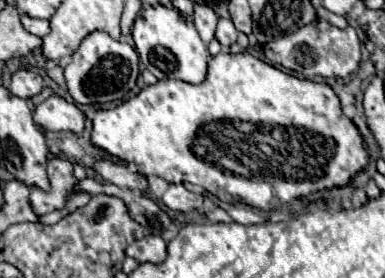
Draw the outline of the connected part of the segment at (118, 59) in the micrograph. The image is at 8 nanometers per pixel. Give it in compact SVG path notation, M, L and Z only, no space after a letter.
M91 32L73 54L73 62L65 66L67 90L79 104L105 104L123 100L139 78L139 54L133 46L113 40L105 32Z

